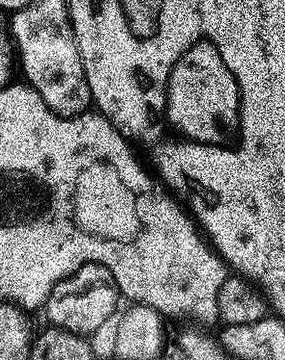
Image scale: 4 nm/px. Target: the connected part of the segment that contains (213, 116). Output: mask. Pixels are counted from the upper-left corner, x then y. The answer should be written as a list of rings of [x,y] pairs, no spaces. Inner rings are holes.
[[[192,41],[175,64],[177,74],[177,89],[179,85],[179,102],[174,102],[173,109],[179,112],[179,125],[188,142],[196,141],[202,145],[227,145],[238,134],[241,114],[239,111],[239,88],[237,79],[229,67],[221,59],[217,47],[212,41]]]

